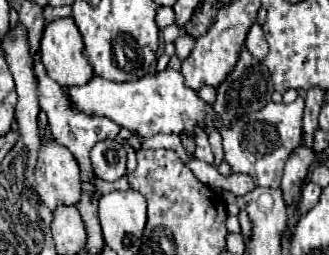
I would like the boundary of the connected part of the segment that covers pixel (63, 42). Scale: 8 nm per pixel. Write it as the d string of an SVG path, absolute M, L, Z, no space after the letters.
M62 17L62 19L46 23L44 33L42 33L42 41L40 41L40 59L46 67L46 73L58 85L84 85L94 75L92 67L86 61L82 35L80 35L72 17Z

